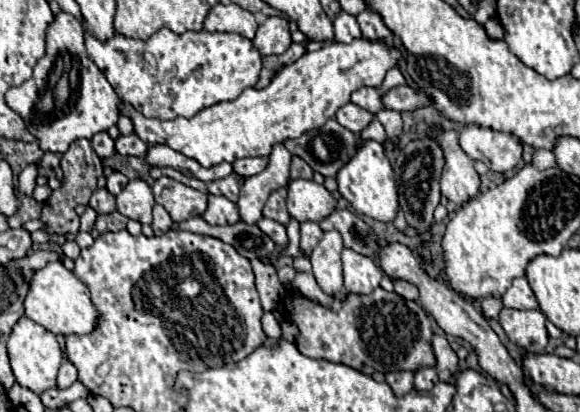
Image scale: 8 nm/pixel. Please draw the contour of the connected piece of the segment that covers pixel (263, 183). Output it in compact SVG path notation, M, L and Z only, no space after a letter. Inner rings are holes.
M277 143L269 155L267 169L245 179L237 201L241 221L245 221L247 225L255 225L261 219L261 209L269 193L287 185L289 181L289 163L291 153L285 149L285 145Z

